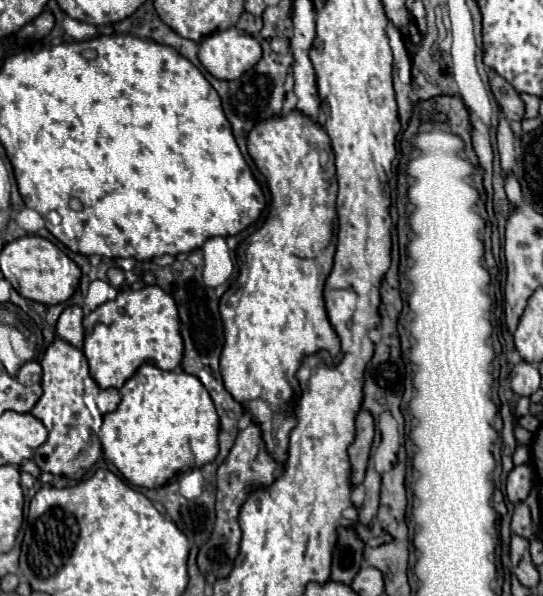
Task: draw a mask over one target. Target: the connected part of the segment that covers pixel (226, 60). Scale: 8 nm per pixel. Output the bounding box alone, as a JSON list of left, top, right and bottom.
[198,28,262,80]

